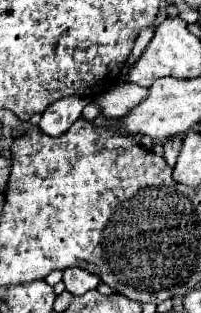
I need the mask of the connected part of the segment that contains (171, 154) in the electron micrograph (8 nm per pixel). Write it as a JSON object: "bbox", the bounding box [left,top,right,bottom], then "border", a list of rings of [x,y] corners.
{"bbox":[165,136,183,166],"border":[[[181,136],[169,138],[169,140],[165,142],[165,160],[167,160],[169,166],[175,166],[177,156],[179,156],[179,152],[181,152],[181,142],[183,142]]]}

